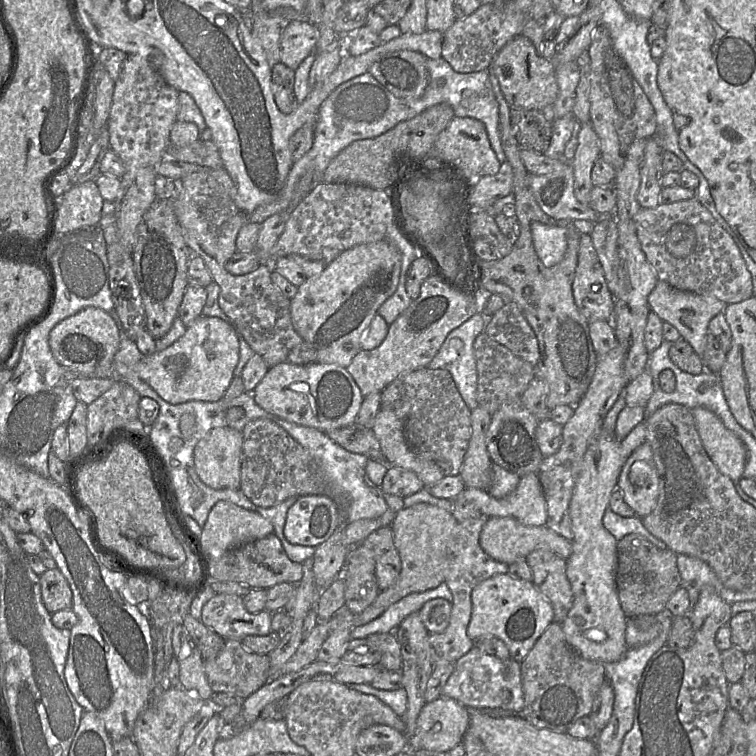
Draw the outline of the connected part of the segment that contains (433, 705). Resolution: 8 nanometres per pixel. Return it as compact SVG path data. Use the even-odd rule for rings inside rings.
M440 697L423 705L407 750L448 753L462 743L468 727L469 709L453 698Z

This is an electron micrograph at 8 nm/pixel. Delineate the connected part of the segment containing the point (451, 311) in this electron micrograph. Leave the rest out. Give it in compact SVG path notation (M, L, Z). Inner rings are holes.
M434 275L421 285L419 297L389 326L383 342L372 350L360 350L347 366L348 373L365 397L383 389L399 375L428 368L448 334L477 313L477 295L450 289Z

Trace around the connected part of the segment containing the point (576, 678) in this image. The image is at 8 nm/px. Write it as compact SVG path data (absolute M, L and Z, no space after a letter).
M551 623L521 662L524 706L520 714L537 728L566 733L578 719L589 716L594 698L606 680L602 663L583 658L567 642L561 624Z

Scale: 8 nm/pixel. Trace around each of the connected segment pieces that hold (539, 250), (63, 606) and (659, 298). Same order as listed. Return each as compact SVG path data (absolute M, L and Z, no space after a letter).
M533 222L531 235L535 252L544 266L553 267L563 259L567 249L566 226Z
M58 568L47 569L39 578L43 604L50 614L72 609L71 588Z
M661 280L657 281L647 301L650 312L654 312L663 322L673 325L679 331L682 338L692 346L700 357L702 357L705 350L710 320L714 316L723 313L727 305L723 301L711 296L678 290Z

